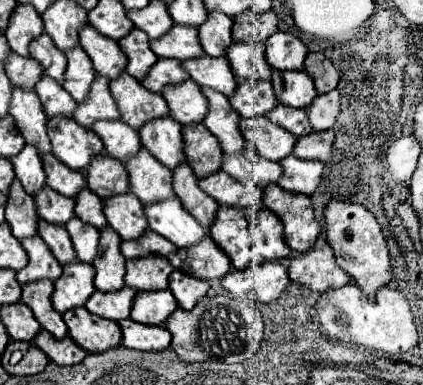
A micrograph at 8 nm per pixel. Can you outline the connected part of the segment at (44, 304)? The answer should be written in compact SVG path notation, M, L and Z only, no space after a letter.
M50 279L26 283L22 285L22 301L32 309L34 317L46 331L50 331L56 339L62 339L68 333L68 327L62 321L62 313L54 311L52 307L52 301L50 301L52 291L54 287Z

